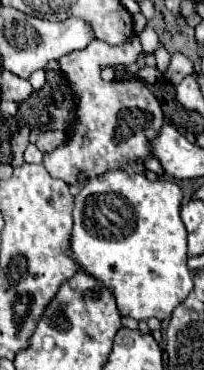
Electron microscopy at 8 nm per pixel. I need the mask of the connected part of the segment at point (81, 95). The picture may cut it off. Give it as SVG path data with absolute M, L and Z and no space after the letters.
M137 35L133 39L129 39L129 43L121 45L121 47L111 47L105 41L93 39L85 49L79 51L71 51L69 55L65 55L59 63L61 63L61 71L65 73L67 81L71 83L71 87L75 89L75 97L77 97L77 121L75 125L69 129L73 133L69 133L69 141L59 147L57 151L45 155L43 165L49 171L51 177L63 179L65 183L85 183L87 179L101 175L109 169L119 169L129 161L137 161L141 163L147 155L149 155L149 147L147 141L161 129L163 125L163 113L161 107L155 99L155 95L143 85L143 81L126 80L126 81L109 81L105 82L101 79L99 71L101 67L107 65L108 60L112 60L116 56L116 60L138 60L144 55Z

